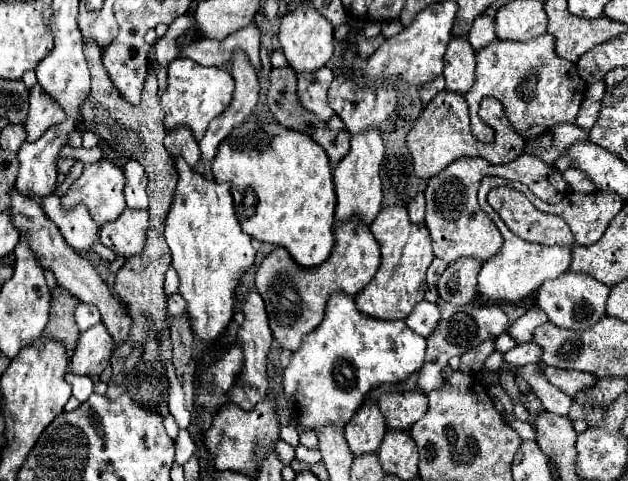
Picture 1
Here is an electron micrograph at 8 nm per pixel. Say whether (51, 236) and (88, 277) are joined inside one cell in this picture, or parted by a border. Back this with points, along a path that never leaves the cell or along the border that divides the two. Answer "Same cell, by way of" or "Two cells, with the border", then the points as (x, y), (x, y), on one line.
Same cell, by way of (66, 254)

